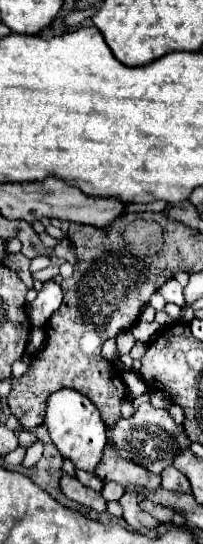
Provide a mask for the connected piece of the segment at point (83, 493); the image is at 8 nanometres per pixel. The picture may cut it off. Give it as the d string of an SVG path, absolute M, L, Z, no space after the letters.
M64 474L62 480L60 480L60 486L62 486L62 492L64 492L70 500L74 500L74 502L86 506L86 508L92 508L92 510L96 510L96 512L106 512L106 500L102 498L102 494L86 488L86 486L80 484L76 478L70 478L68 474Z

